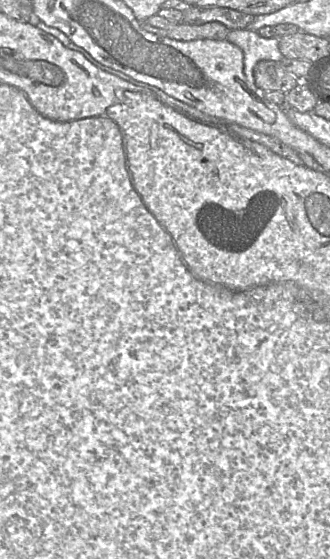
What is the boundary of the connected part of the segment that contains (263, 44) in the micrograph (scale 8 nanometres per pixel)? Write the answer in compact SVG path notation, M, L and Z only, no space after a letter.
M236 29L229 31L227 40L243 51L247 87L253 94L259 94L254 67L261 60L282 62L284 56L279 49L279 37L264 38L257 31Z

